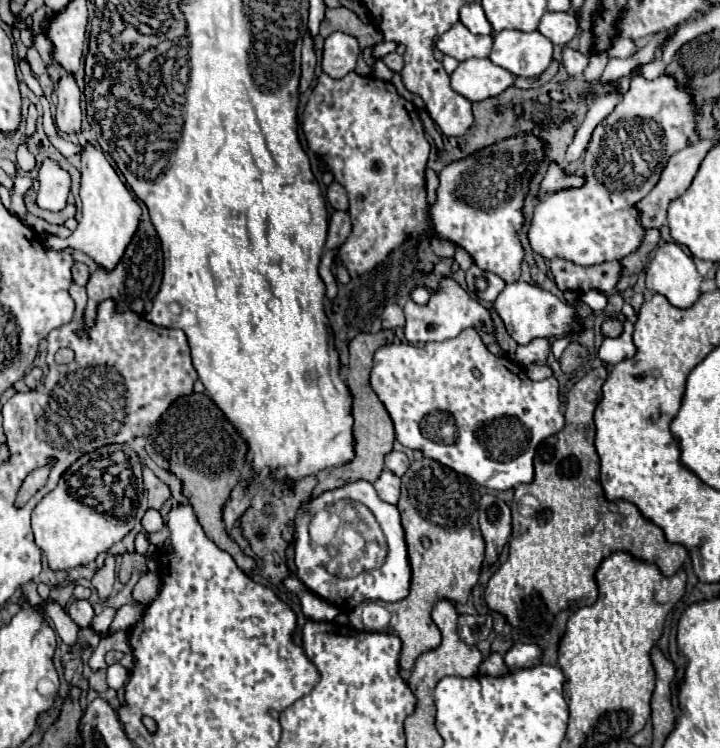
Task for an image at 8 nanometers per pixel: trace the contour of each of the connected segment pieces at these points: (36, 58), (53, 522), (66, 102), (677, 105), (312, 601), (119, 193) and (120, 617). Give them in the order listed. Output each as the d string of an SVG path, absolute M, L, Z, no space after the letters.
M30 46L30 48L28 48L28 62L30 62L30 66L32 66L32 72L46 72L46 64L42 62L36 46Z
M60 478L58 486L36 504L32 512L32 530L34 530L36 544L48 558L50 568L70 570L80 564L92 562L98 554L106 552L114 542L122 540L132 530L132 520L108 516L84 504L80 498L74 498L70 494L70 486L66 478Z
M64 74L58 82L58 104L56 104L56 128L62 136L80 132L80 90L76 86L74 74Z
M662 74L652 82L636 76L622 102L616 104L616 108L592 132L582 166L584 184L578 188L572 186L552 192L536 206L528 230L532 250L546 260L562 258L578 266L614 262L638 250L646 236L646 228L640 224L640 210L636 208L636 204L656 188L668 160L682 148L700 140L696 130L700 116L702 108L694 100L694 90L688 84L678 84L676 78L668 74Z
M288 578L288 580L284 580L284 586L286 586L290 592L298 594L298 598L300 598L300 602L302 602L302 612L304 612L307 620L326 622L336 618L338 608L332 606L332 604L326 602L323 598L306 592L306 588L302 586L300 580Z
M86 146L86 150L82 152L80 198L82 198L82 218L80 218L76 230L72 232L72 236L70 238L52 236L52 238L44 240L44 244L52 250L66 248L66 246L76 248L76 250L84 252L88 258L92 258L98 268L110 272L122 260L126 246L130 244L134 232L138 230L140 206L134 200L132 192L118 178L116 170L104 158L102 150L96 150L92 146Z
M124 604L122 608L118 608L110 630L126 630L130 628L130 624L134 624L134 620L138 620L138 616L142 616L142 604Z

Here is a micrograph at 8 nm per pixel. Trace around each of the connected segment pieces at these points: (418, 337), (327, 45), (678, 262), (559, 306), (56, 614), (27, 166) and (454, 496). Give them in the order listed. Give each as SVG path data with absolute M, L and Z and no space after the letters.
M444 278L442 282L450 282L450 292L448 290L438 290L432 294L430 302L426 306L418 306L412 300L406 302L404 312L406 312L406 326L404 326L404 334L408 338L408 342L442 342L448 338L458 336L458 332L462 332L464 328L474 328L478 322L484 322L484 330L492 332L492 324L490 324L490 312L486 308L482 308L476 300L472 300L460 286L458 282L454 282L454 278Z
M332 32L324 42L322 70L332 78L342 78L354 70L358 54L360 48L354 36L344 32Z
M662 244L656 248L650 266L646 268L646 288L668 298L676 308L690 308L700 296L702 276L696 270L692 256L678 244Z
M512 282L506 284L504 290L498 294L494 300L494 310L502 318L508 334L518 342L518 344L528 344L532 338L558 338L564 336L570 328L580 330L580 324L574 322L574 308L570 308L566 302L562 302L558 296L552 292L536 286L536 284L526 284L526 282Z
M52 600L44 602L44 608L46 608L46 614L50 618L54 618L54 626L56 626L56 632L62 638L62 642L69 647L76 645L78 640L77 634L80 628L72 621L68 613Z
M20 146L16 154L18 154L18 166L20 166L24 172L32 172L32 170L38 168L36 158L26 150L26 146Z
M432 458L414 460L402 476L398 510L406 534L412 584L410 594L400 602L386 604L386 610L392 616L390 630L402 640L400 668L412 670L420 654L440 646L440 632L430 618L434 604L446 598L454 604L464 604L470 590L478 584L484 562L484 538L478 528L478 492L470 478Z

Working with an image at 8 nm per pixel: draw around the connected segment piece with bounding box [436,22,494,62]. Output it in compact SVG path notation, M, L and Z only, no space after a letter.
M458 22L438 40L436 46L442 54L448 54L458 62L464 62L470 58L488 58L492 42L492 36L476 36L464 24Z

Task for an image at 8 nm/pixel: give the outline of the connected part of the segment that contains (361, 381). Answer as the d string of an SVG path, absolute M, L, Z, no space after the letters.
M382 332L378 334L358 334L350 344L350 362L348 362L348 378L346 378L346 386L352 394L352 418L354 418L354 458L342 466L334 466L328 472L324 472L312 492L312 496L318 496L324 490L332 490L332 488L340 488L342 484L348 482L356 482L356 480L368 480L374 482L380 472L384 470L384 456L386 452L392 450L394 444L394 428L392 428L392 420L384 408L384 404L378 400L378 396L374 396L374 390L370 388L370 368L372 368L372 358L374 352L378 348L386 346L386 338Z

